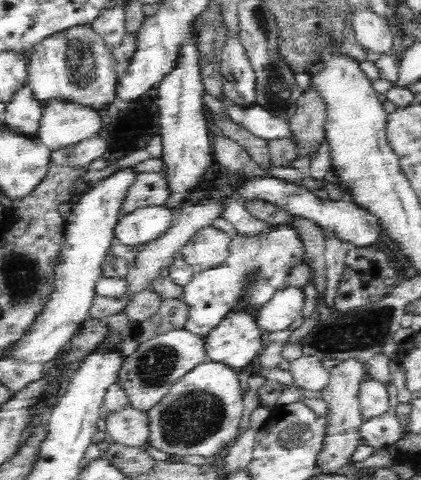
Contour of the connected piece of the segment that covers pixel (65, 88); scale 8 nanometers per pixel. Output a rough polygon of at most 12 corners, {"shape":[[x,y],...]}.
{"shape":[[90,25],[44,38],[28,85],[103,112],[117,100],[117,61]]}

